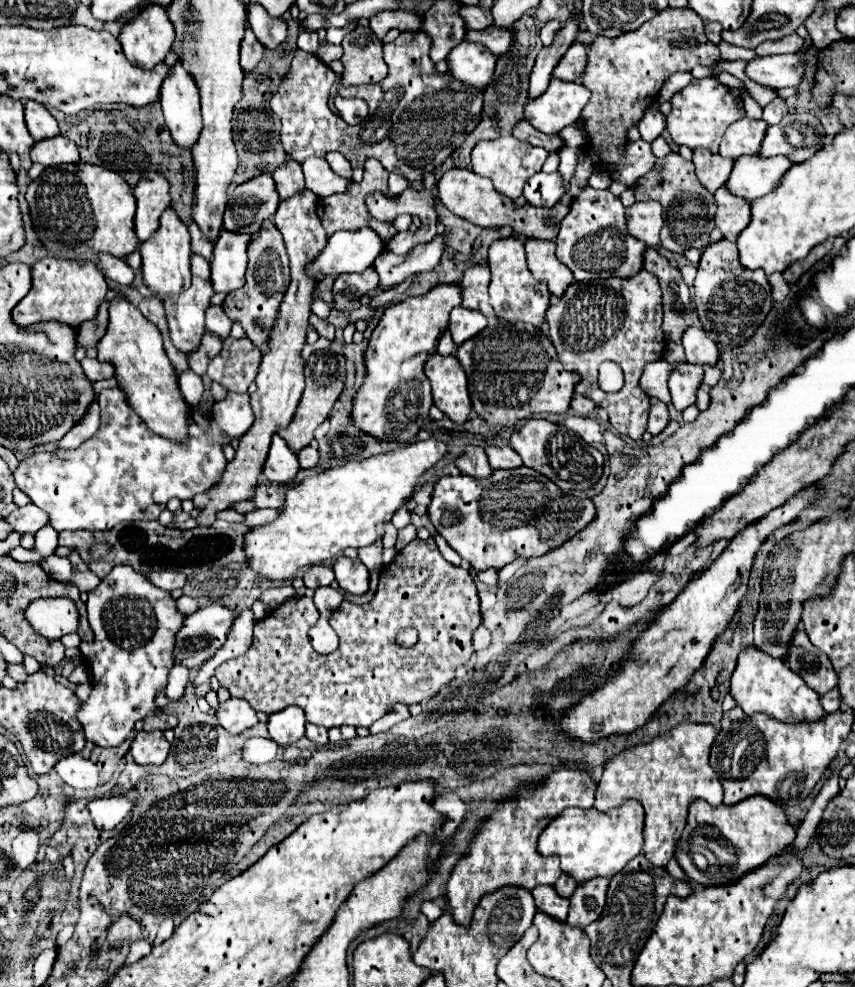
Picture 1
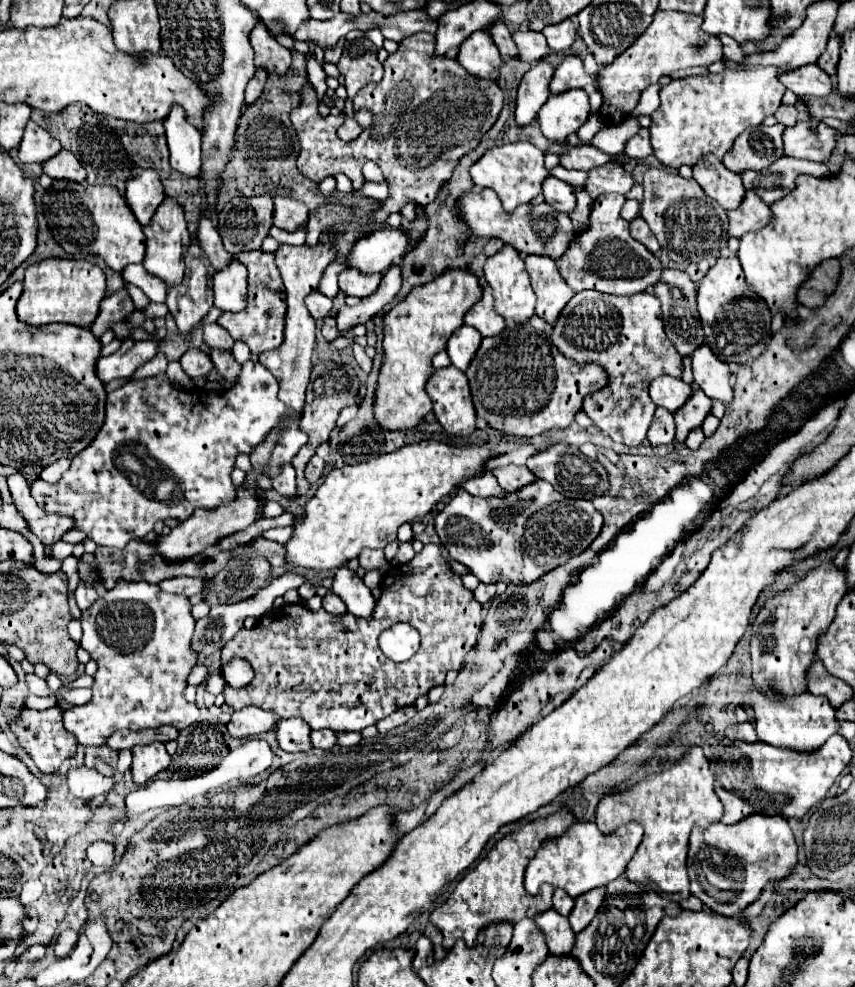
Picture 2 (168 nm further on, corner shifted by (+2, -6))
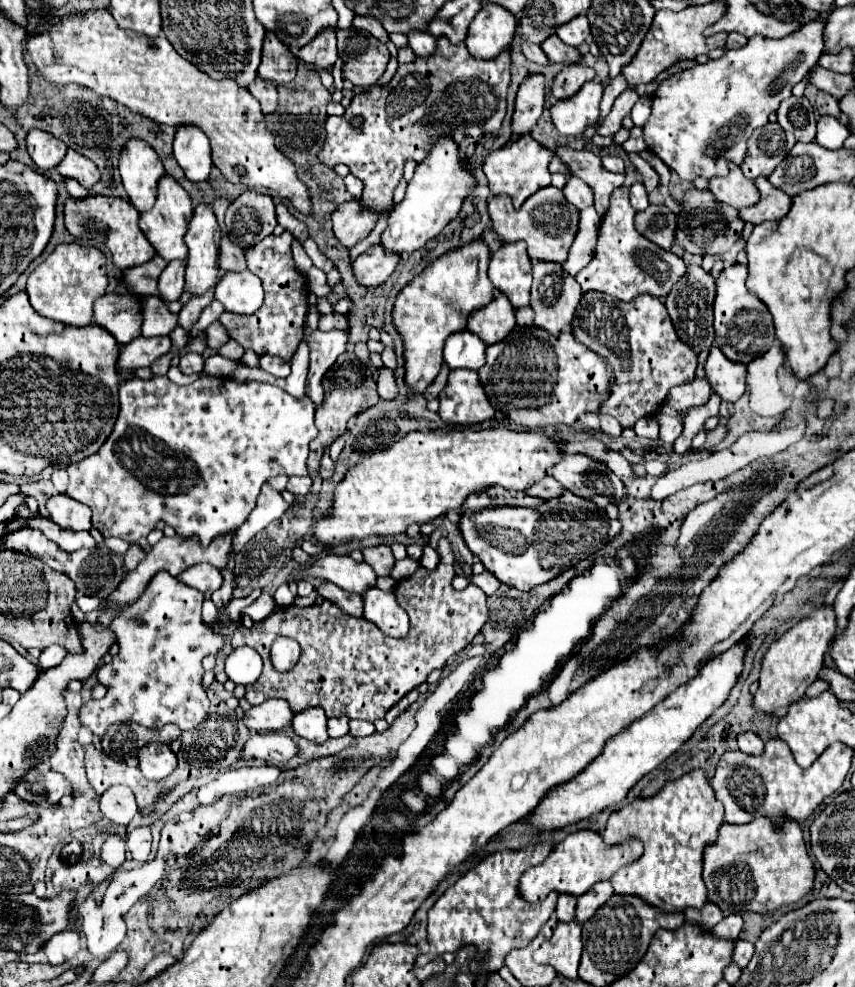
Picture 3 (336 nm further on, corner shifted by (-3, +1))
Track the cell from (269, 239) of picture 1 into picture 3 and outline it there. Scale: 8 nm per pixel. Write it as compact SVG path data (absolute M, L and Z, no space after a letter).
M291 233L271 235L265 237L261 243L245 249L247 269L253 271L265 289L265 301L257 313L251 315L237 315L237 313L223 313L221 325L231 333L231 337L243 345L243 349L253 349L257 355L277 355L285 361L291 361L299 341L303 339L305 317L307 317L307 279L295 269L291 257Z

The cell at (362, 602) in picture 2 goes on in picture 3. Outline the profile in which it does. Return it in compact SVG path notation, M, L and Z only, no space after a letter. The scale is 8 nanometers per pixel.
M377 587L367 589L367 593L361 595L365 613L363 617L373 621L385 635L403 639L409 633L409 617L403 609L399 609L399 603L395 601L393 593L385 593Z

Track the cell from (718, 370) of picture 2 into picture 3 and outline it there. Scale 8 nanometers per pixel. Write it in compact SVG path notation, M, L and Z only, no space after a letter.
M711 347L705 363L705 377L723 401L733 403L745 393L745 373L747 367L743 363L729 361L717 347Z

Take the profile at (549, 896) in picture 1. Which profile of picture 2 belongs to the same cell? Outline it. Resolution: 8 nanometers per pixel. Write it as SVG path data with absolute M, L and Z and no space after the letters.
M550 910L550 912L542 912L542 916L536 916L534 922L542 928L552 956L570 956L576 934L572 932L566 916L560 916L558 912Z

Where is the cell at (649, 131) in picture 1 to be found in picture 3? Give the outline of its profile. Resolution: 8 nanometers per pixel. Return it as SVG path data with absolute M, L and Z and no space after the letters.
M633 127L631 129L631 137L621 145L625 153L641 153L647 149L645 141L643 141L643 131L639 127Z

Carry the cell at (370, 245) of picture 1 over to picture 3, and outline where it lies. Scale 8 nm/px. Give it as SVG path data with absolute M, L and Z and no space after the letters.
M439 139L427 161L417 165L415 175L407 185L405 199L391 211L389 225L381 235L383 249L397 255L421 249L429 239L439 235L451 219L455 219L463 199L471 193L473 185L475 179L471 177L465 161L459 159L457 145L451 139Z

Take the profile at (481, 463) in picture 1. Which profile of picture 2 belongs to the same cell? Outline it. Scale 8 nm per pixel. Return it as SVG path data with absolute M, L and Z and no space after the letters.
M486 472L486 476L480 476L478 480L468 480L464 486L462 486L468 494L472 496L478 496L478 498L492 498L492 496L506 496L506 492L500 488L500 484L496 482L494 474Z

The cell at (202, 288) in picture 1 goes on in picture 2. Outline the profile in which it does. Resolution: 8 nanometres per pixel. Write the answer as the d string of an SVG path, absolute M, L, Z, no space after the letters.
M192 238L192 244L186 252L186 272L184 272L184 280L178 286L168 288L168 296L166 296L166 304L170 308L170 314L174 316L178 328L182 332L190 332L196 324L200 324L200 320L206 316L206 312L212 308L212 276L216 274L216 270L212 268L210 260L206 258L206 254L202 252L200 244L196 238Z

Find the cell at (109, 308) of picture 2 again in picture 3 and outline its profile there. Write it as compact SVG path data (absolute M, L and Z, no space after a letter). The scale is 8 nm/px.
M155 255L151 261L123 271L121 285L127 291L133 291L139 297L143 297L143 295L159 295L157 293L157 279L159 279L161 271L165 269L165 265L167 265L167 261L163 261L161 257Z

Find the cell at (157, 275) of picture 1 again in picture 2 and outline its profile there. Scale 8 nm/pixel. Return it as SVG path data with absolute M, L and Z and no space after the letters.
M164 198L158 210L154 212L150 224L144 226L144 234L146 234L146 258L142 262L144 268L150 274L162 278L168 286L180 284L184 276L184 252L186 246L190 244L190 234L186 228L182 206L172 198Z

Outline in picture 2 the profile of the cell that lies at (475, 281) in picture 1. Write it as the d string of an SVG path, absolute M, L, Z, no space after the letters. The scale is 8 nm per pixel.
M484 286L482 300L466 312L464 324L476 328L482 336L498 336L498 332L502 332L506 328L504 318L498 316L494 310L494 296L488 286Z

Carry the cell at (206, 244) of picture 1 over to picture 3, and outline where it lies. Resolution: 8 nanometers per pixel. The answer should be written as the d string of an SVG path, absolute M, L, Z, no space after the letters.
M227 235L221 239L221 247L219 247L219 267L221 271L247 269L243 249L239 249L239 245L235 245Z

